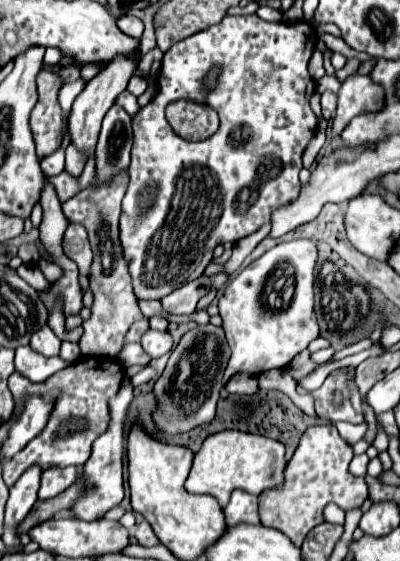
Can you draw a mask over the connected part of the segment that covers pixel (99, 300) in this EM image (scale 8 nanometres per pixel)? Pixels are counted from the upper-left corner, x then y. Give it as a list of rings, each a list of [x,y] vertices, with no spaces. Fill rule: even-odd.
[[[122,173],[110,187],[96,191],[86,189],[62,203],[68,221],[78,221],[86,227],[94,253],[92,277],[88,277],[94,303],[90,307],[90,317],[82,323],[84,335],[78,343],[84,357],[116,357],[124,345],[124,335],[128,333],[130,325],[142,319],[142,313],[136,307],[136,297],[132,293],[132,279],[128,275],[128,265],[122,257],[122,247],[118,239],[120,201],[126,193],[126,185],[128,185],[128,173]]]

